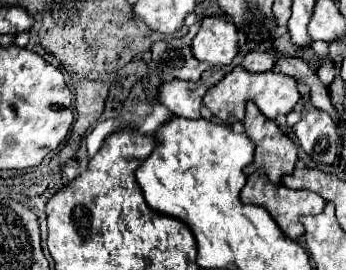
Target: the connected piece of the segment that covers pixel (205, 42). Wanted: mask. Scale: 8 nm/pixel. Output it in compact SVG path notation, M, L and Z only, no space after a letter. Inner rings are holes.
M222 16L206 17L199 34L193 38L191 48L199 62L227 66L239 52L237 28Z

